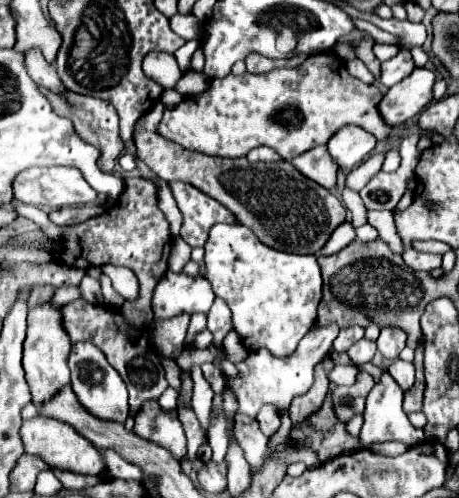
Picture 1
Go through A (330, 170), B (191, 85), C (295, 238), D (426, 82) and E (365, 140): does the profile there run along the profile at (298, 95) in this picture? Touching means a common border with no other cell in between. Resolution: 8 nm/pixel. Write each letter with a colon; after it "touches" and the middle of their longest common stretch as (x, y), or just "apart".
A: touches (308, 149)
B: touches (200, 92)
C: touches (191, 149)
D: touches (381, 115)
E: touches (356, 125)

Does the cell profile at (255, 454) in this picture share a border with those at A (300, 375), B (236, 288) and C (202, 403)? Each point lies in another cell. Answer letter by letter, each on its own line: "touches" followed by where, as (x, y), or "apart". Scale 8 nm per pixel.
A: touches (246, 414)
B: apart
C: apart

